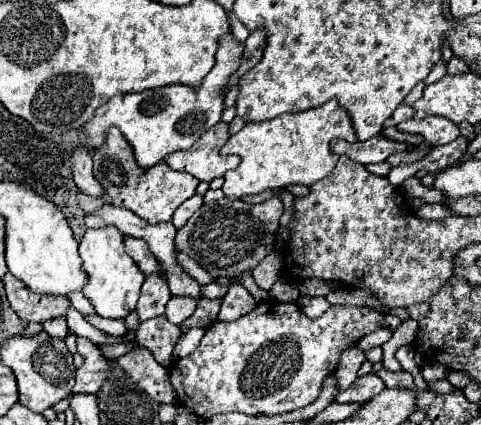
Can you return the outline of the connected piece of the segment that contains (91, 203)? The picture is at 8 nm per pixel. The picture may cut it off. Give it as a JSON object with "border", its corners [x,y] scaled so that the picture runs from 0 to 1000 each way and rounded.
{"border":[[[164,456],[164,475],[168,475],[173,499],[193,504],[193,499],[202,494],[202,485],[214,485],[214,480],[218,480],[218,466],[181,466],[181,461],[168,461],[168,456]]]}

